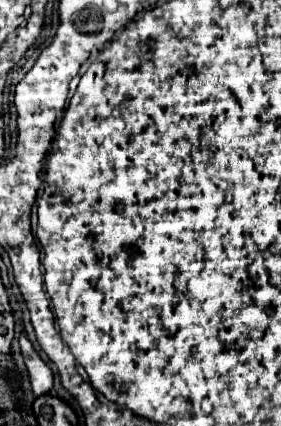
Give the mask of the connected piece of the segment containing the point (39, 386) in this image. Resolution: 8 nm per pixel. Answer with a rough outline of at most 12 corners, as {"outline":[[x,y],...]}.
{"outline":[[20,336],[20,348],[36,396],[48,394],[54,384],[30,340]]}

